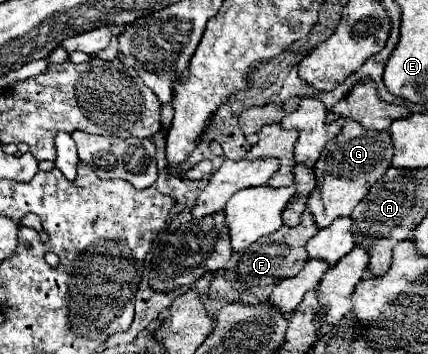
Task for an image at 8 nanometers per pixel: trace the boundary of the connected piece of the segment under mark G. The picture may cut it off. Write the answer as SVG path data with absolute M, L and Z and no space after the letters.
M346 121L336 139L332 139L314 165L316 189L308 195L308 211L318 229L328 227L338 217L348 217L366 197L368 189L386 173L392 161L392 139L386 131L372 131L354 121Z

